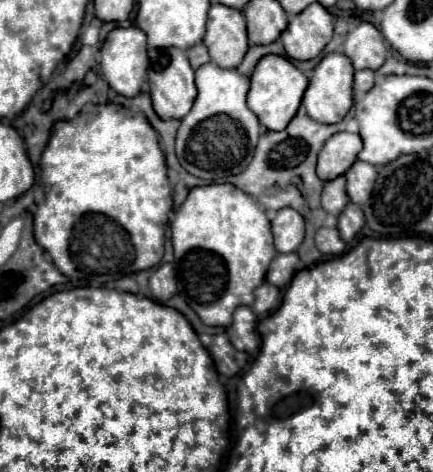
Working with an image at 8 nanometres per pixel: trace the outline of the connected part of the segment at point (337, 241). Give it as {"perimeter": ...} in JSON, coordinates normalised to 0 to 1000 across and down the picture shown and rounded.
{"perimeter":[[[744,481],[730,489],[730,523],[748,536],[748,540],[785,540],[799,528],[799,515],[785,506],[781,485],[758,485]]]}

